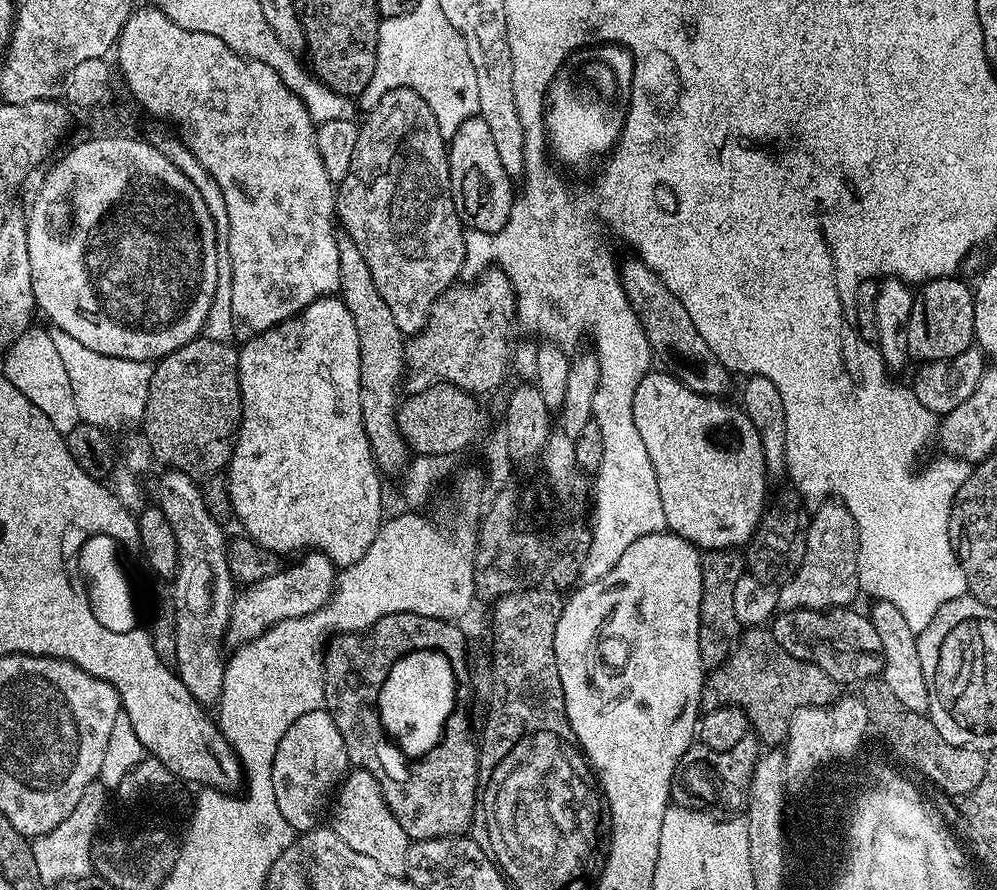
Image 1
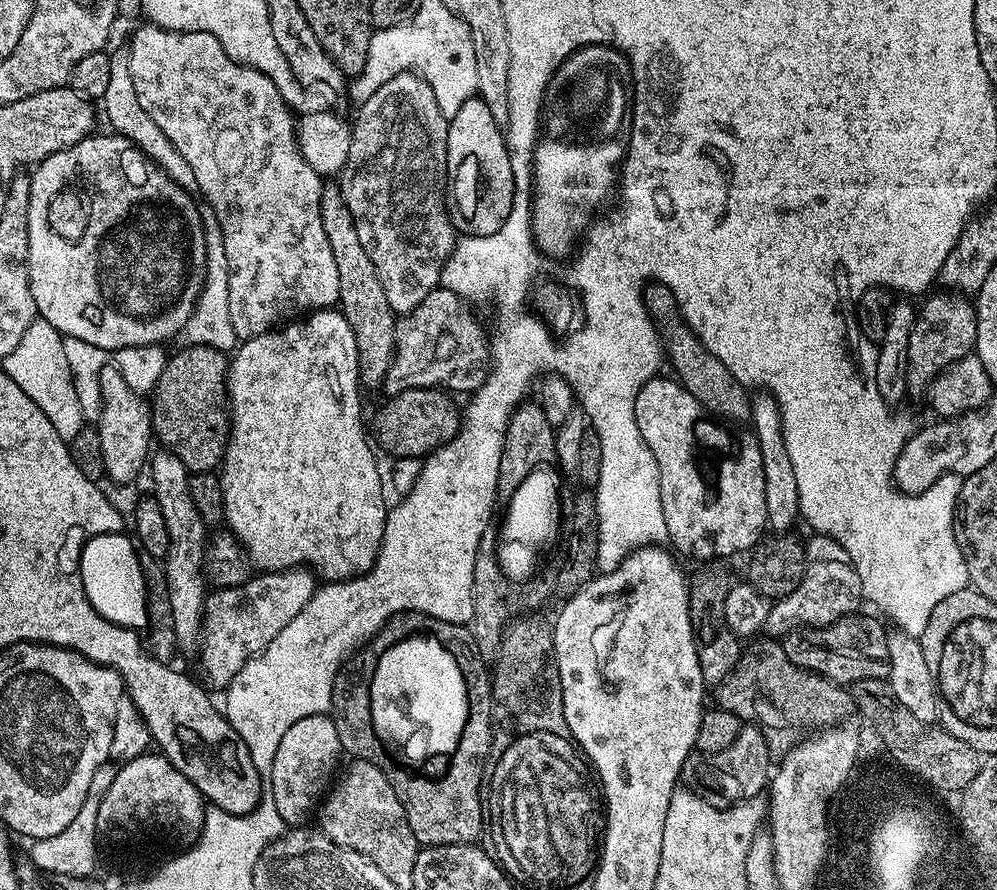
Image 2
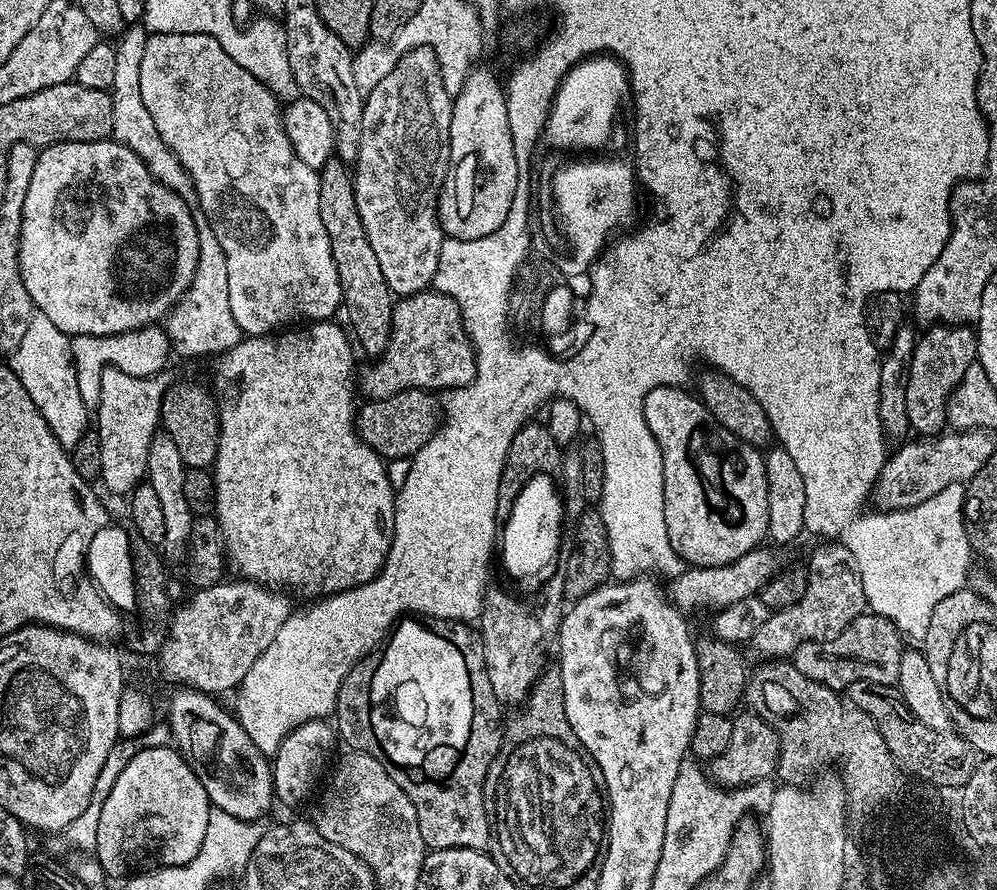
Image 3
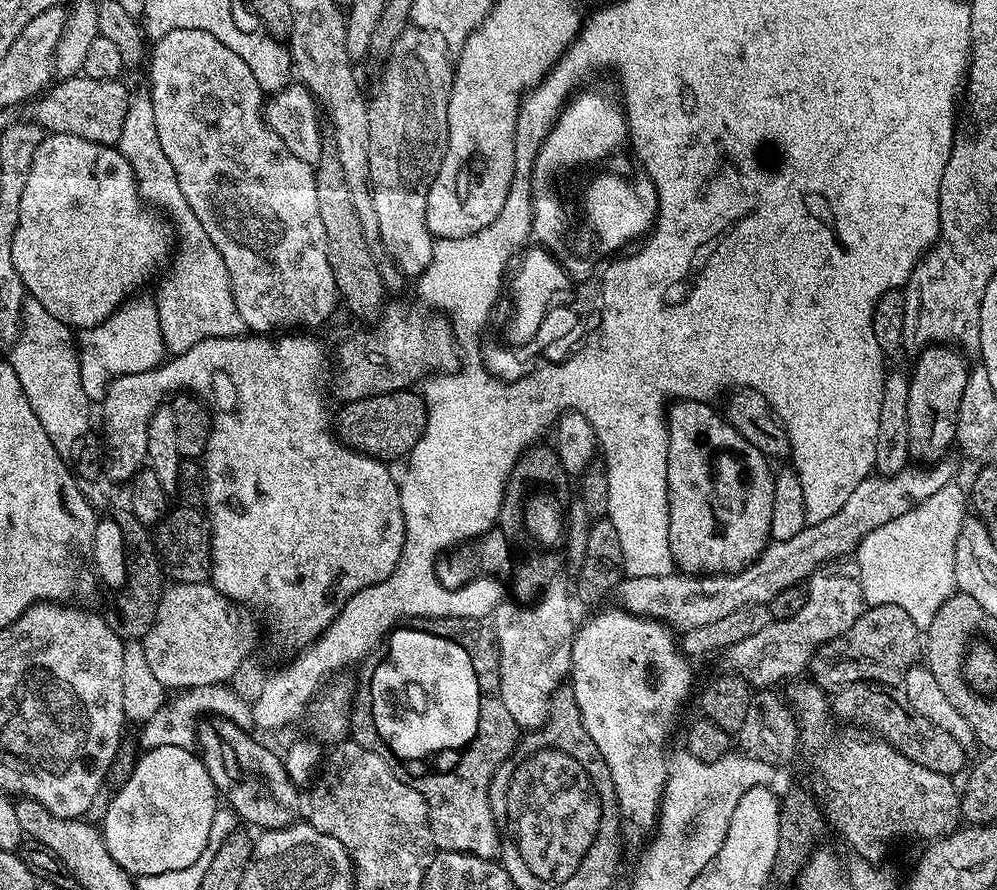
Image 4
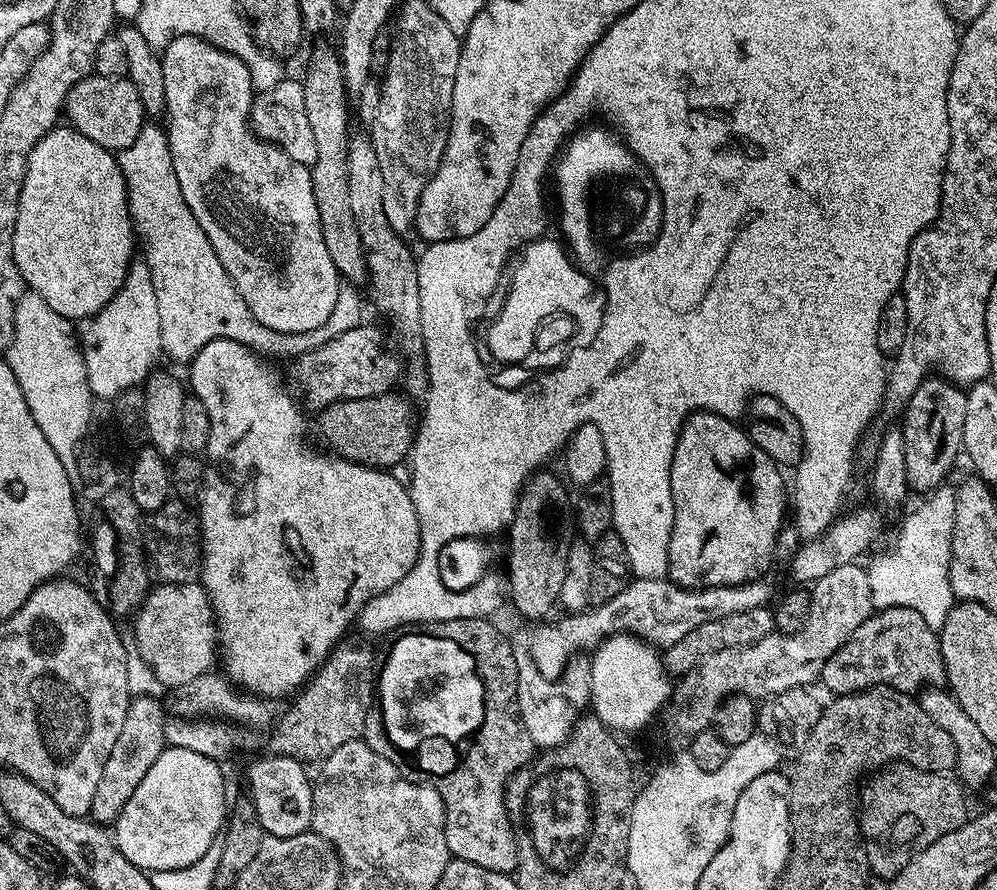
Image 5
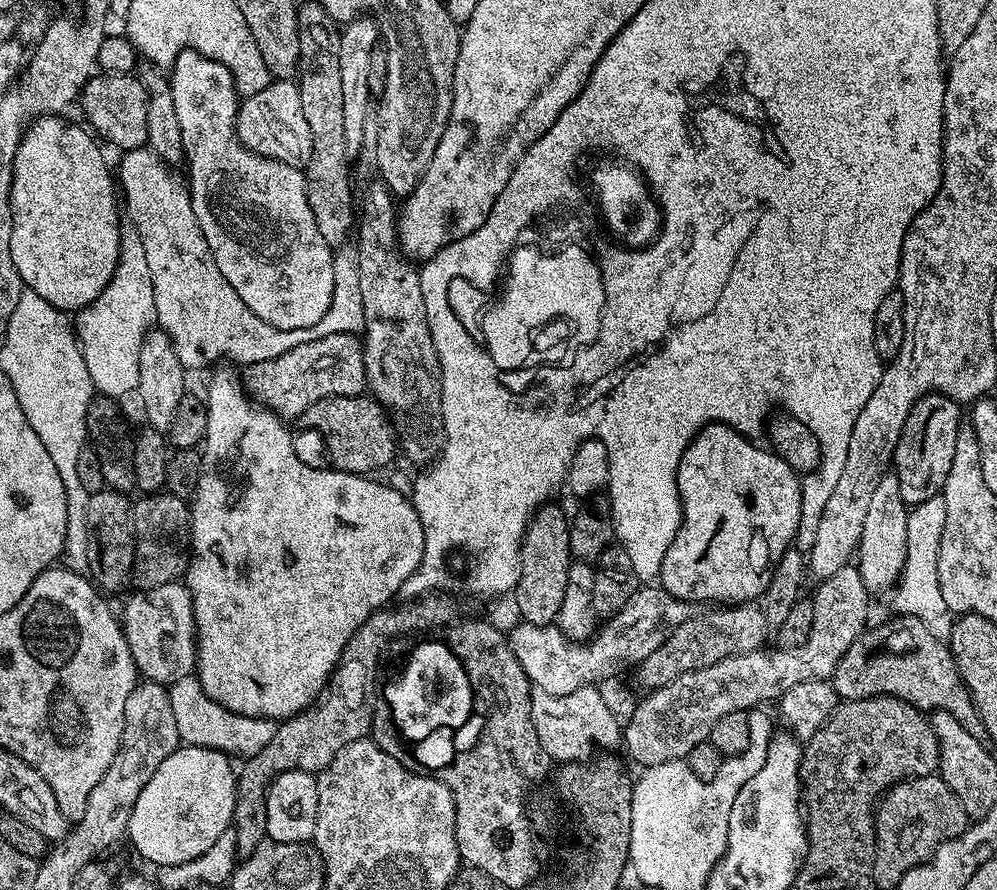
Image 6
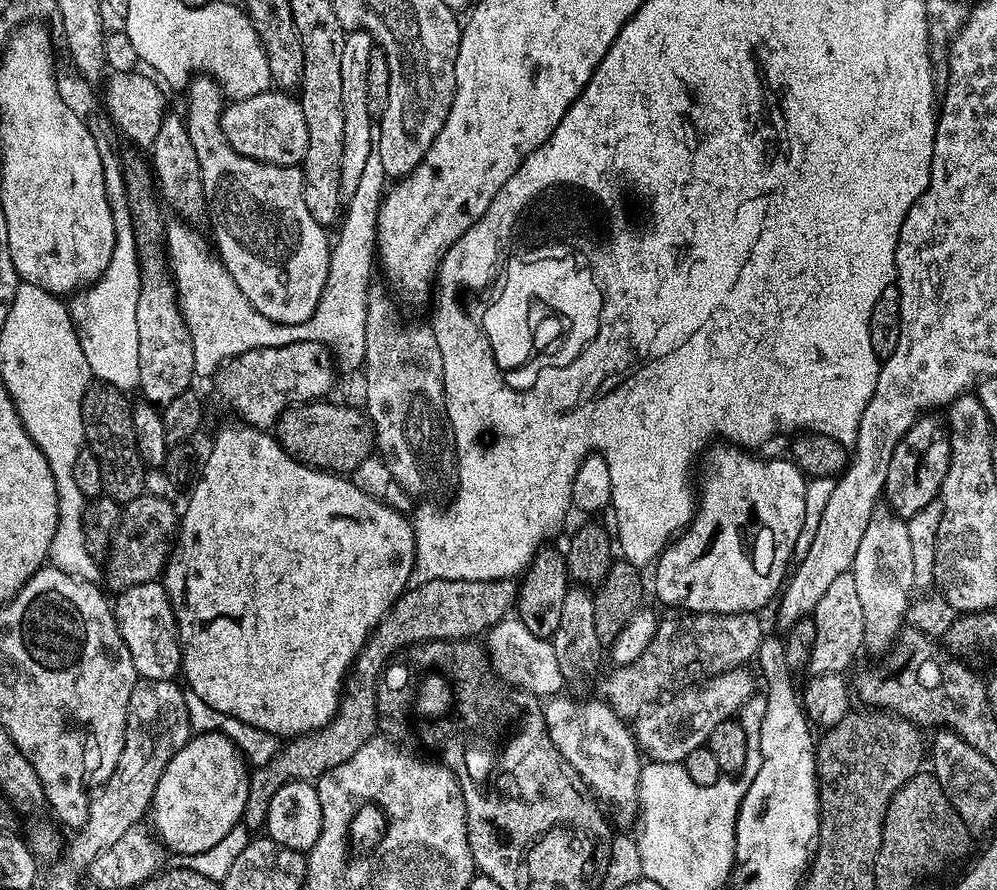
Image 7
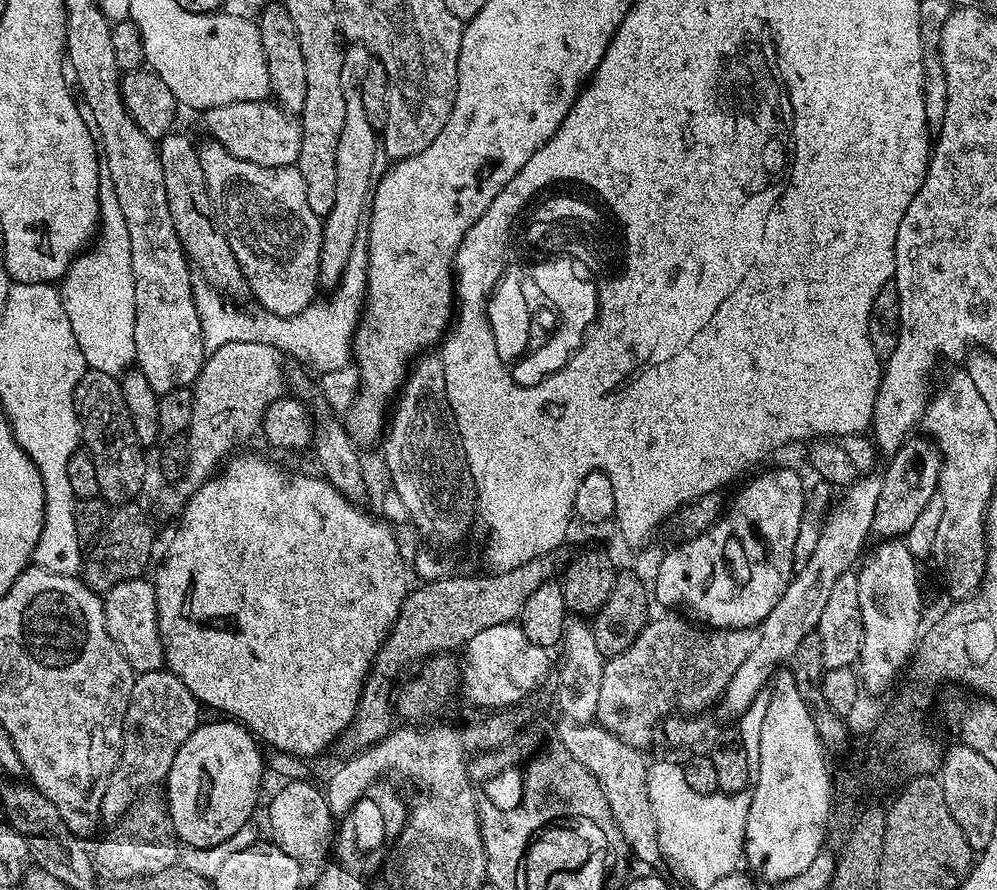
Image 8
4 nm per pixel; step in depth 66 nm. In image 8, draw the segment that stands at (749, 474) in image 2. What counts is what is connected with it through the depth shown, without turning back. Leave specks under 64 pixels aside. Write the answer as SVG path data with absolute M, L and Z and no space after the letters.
M772 468L769 472L764 472L761 476L756 476L736 497L732 500L732 505L727 505L726 511L721 515L716 523L710 525L702 534L698 534L693 540L680 542L677 548L672 548L660 560L660 565L656 568L656 588L654 584L654 600L660 604L665 604L665 609L680 610L687 613L693 621L705 626L714 628L755 628L764 623L765 618L778 606L778 598L786 590L786 586L792 581L794 575L794 541L798 538L799 524L802 522L804 501L806 499L806 486L800 481L800 476L792 468Z

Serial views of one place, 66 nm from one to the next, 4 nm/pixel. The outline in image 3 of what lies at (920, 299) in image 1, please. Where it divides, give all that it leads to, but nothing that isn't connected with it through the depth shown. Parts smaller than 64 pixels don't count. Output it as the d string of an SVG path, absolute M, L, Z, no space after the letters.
M934 324L919 333L906 378L906 418L913 433L927 438L937 435L948 424L950 394L954 386L962 380L962 374L966 374L966 370L970 370L970 366L977 363L977 360L976 333L971 327L962 324Z

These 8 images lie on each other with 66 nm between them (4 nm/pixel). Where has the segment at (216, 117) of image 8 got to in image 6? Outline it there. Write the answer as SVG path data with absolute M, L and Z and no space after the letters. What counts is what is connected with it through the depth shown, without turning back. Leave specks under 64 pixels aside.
M273 79L271 84L258 90L258 94L243 97L240 109L236 112L236 133L242 146L254 154L286 162L286 166L307 169L312 143L310 125L306 122L306 114L302 114L299 83Z

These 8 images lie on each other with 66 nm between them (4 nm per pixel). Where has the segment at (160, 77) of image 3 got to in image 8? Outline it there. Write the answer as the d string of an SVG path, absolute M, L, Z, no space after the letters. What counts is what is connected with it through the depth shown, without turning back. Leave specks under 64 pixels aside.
M205 139L205 144L199 145L200 161L202 162L202 174L206 174L206 186L210 194L210 202L218 213L219 223L222 225L224 236L230 242L230 250L234 250L234 258L238 258L238 266L242 266L242 274L248 283L248 289L253 295L259 307L271 316L297 316L299 312L308 309L309 304L317 299L318 285L320 283L320 247L322 246L322 220L321 217L310 210L310 201L306 199L306 182L302 182L302 174L295 168L263 168L254 162L246 162L242 158L234 158L216 140Z

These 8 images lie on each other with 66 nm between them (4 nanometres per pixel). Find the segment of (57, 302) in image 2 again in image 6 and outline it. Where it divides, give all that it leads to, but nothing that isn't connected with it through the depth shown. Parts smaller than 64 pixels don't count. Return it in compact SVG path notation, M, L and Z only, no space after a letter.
M60 114L42 116L39 120L32 121L24 130L24 137L18 146L18 154L14 158L14 170L12 171L12 185L10 186L10 214L12 215L12 233L10 234L10 258L14 258L14 266L20 275L21 285L27 291L38 294L50 302L50 306L60 309L61 312L75 314L84 308L110 282L114 274L116 264L120 260L120 221L122 219L121 209L118 207L118 188L114 183L114 172L108 169L108 164L104 161L104 156L100 153L101 145L97 137L93 135L87 127L79 128L76 124L71 124L65 117Z

